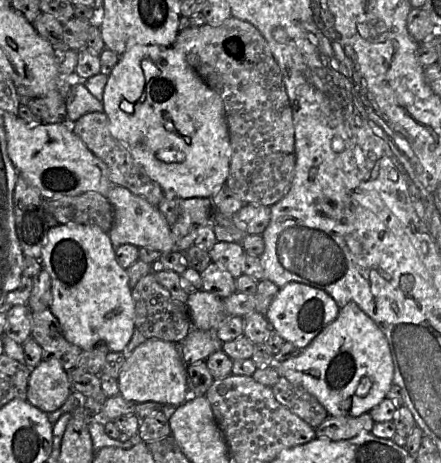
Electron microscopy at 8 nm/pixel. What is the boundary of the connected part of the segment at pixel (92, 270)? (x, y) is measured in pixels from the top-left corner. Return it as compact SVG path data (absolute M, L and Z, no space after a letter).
M89 224L57 225L48 231L40 262L51 280L50 310L57 318L65 338L83 351L105 345L109 352L122 352L135 330L135 305L129 287L129 276L116 260L116 248L108 233Z

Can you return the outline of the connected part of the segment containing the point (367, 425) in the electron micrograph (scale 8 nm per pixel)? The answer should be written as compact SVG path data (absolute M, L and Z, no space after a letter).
M370 413L358 417L328 416L316 429L317 437L327 437L333 441L346 440L355 437L360 432L372 430L374 420Z

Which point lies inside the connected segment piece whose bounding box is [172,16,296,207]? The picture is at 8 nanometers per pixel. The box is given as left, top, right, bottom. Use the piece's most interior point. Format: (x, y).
(233, 58)

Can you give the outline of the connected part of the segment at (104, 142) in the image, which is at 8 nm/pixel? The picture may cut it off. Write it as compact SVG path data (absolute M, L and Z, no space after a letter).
M104 111L84 114L74 123L69 124L72 131L83 141L87 148L105 163L112 184L128 189L154 206L159 205L165 196L164 191L156 181L146 174L143 167L135 161L127 147L112 135L109 121Z

